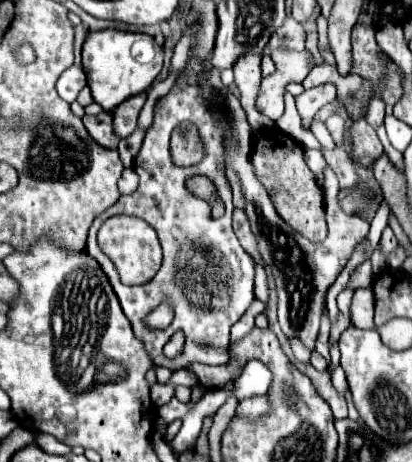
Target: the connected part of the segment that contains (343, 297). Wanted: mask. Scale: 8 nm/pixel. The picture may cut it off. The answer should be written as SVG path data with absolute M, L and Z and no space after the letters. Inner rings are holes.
M352 289L342 291L342 293L338 295L338 309L350 319L350 327L354 327L354 325L352 325L352 317L350 317L350 301L352 301L352 295L354 295Z

